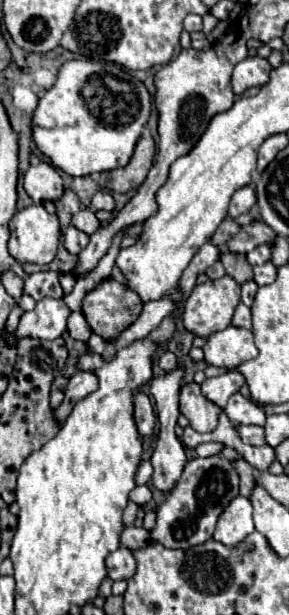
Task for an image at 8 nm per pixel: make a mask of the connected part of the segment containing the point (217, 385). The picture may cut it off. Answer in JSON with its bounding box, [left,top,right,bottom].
[202,371,244,407]

